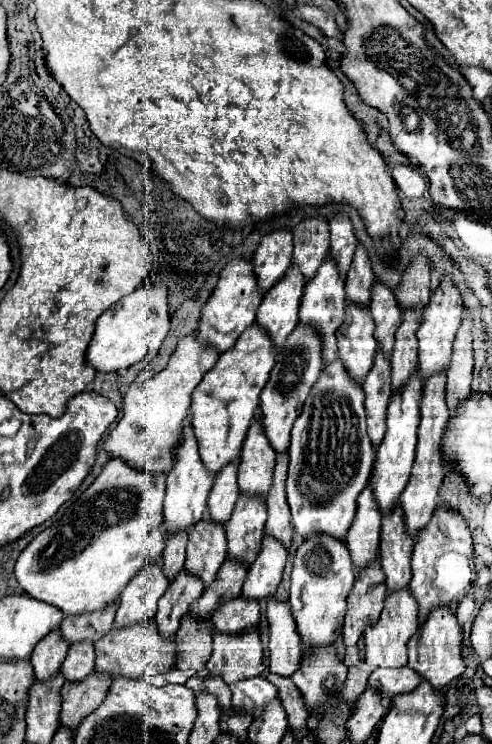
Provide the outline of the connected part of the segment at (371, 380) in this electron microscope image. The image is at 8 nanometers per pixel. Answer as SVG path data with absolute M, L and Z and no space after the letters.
M375 353L375 365L363 381L365 391L365 411L367 411L367 429L373 445L379 445L385 435L385 415L387 403L391 397L391 363L383 353Z

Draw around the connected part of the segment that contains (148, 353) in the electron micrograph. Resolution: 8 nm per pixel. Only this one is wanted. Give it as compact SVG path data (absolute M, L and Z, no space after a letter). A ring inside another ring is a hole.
M143 283L139 289L121 297L111 309L103 311L95 321L95 333L87 349L87 361L97 371L121 371L131 367L137 361L151 361L165 335L169 333L169 305L167 305L167 289L163 283Z

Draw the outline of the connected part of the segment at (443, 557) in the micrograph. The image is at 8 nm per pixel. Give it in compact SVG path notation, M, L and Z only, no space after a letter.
M439 505L433 513L429 525L417 533L417 543L411 557L413 579L409 583L411 593L419 603L419 623L423 623L429 611L437 605L457 605L475 579L475 557L473 557L473 539L467 523L455 507Z

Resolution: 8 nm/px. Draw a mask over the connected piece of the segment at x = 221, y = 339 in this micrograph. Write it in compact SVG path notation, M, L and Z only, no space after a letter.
M231 259L219 273L219 281L203 307L201 323L199 323L199 341L213 343L221 353L231 349L237 337L255 323L257 309L261 305L263 291L257 285L257 277L249 259Z

